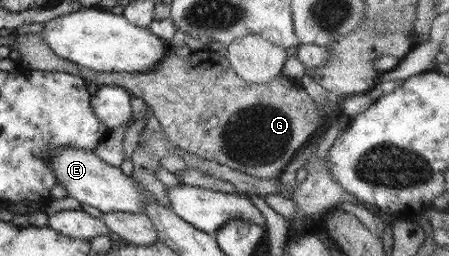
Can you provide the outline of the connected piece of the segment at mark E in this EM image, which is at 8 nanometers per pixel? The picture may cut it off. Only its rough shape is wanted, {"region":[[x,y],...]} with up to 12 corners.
{"region":[[56,148],[56,182],[104,213],[142,213],[134,179],[93,151]]}

